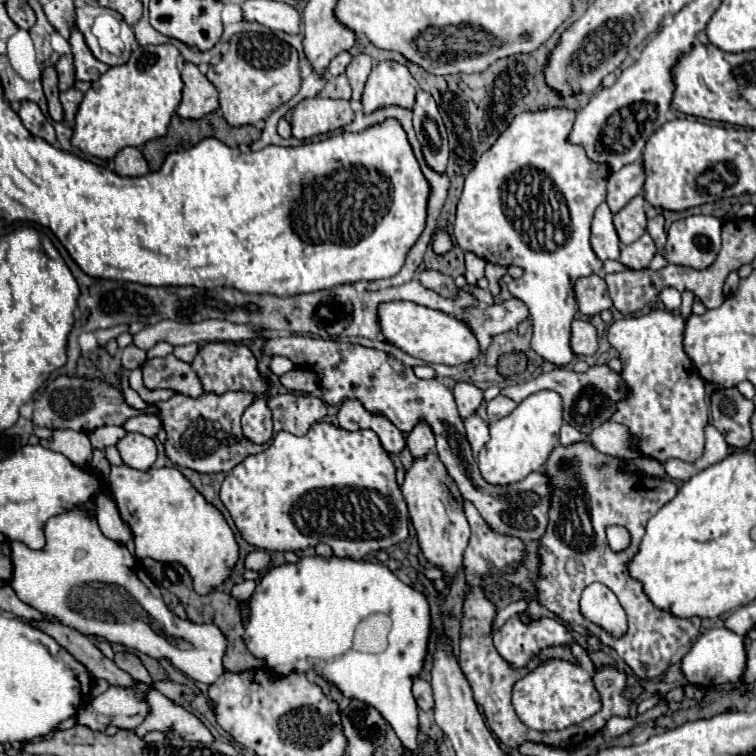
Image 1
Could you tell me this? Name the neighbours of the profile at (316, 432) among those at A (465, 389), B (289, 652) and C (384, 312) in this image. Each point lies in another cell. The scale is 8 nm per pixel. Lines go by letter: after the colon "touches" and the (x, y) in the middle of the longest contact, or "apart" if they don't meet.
A: apart
B: touches (348, 556)
C: apart

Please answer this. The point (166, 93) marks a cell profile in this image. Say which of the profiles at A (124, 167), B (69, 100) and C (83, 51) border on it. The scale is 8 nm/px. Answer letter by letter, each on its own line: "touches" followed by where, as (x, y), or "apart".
A: touches (124, 147)
B: touches (79, 104)
C: touches (100, 75)

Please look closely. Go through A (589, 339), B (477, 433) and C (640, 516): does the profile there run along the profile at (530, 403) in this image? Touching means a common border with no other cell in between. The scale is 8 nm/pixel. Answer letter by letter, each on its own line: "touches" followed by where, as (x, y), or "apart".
A: apart
B: touches (486, 441)
C: touches (547, 456)

